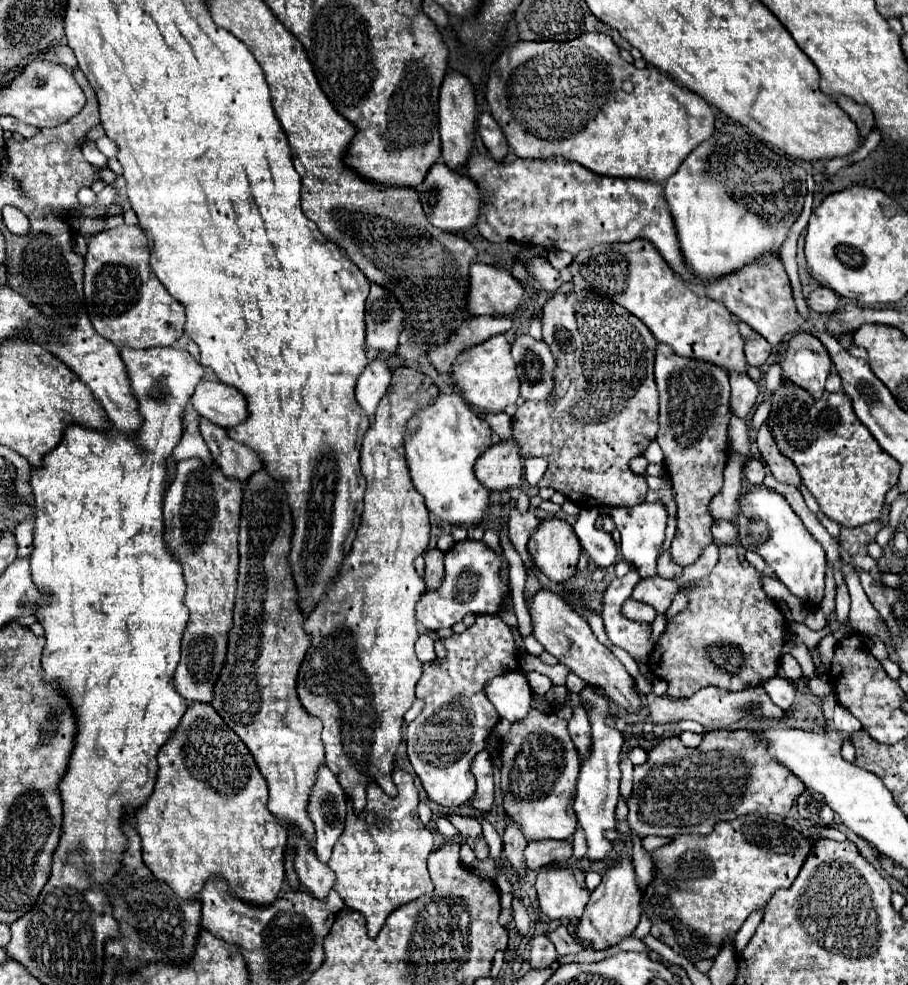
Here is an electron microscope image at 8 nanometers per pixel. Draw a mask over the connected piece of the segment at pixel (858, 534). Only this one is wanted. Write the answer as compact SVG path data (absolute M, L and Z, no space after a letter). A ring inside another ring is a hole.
M877 519L877 521L865 523L865 525L859 525L853 529L841 527L841 535L839 535L839 545L845 551L849 551L853 563L857 567L861 567L863 571L867 571L873 577L873 581L879 585L883 585L881 583L881 569L877 567L877 561L873 557L869 557L867 547L869 547L869 543L875 541L875 535L881 527L883 527L883 523Z

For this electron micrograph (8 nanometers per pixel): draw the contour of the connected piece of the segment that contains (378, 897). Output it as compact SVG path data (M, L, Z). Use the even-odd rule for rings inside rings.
M395 767L391 777L397 783L397 797L385 795L385 791L371 781L367 785L367 805L363 813L355 813L351 801L347 801L345 831L335 843L327 863L337 877L335 891L345 905L365 915L369 937L377 937L393 909L433 891L427 871L427 857L433 851L433 833L417 815L417 787L405 769Z

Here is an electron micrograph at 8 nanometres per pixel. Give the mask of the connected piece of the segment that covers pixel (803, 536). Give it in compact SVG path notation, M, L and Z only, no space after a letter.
M751 487L747 493L741 495L739 503L739 543L749 551L759 553L795 597L799 597L811 607L817 607L823 599L827 569L825 549L821 547L821 543L805 529L803 521L795 515L791 505L777 491L771 491L767 487Z

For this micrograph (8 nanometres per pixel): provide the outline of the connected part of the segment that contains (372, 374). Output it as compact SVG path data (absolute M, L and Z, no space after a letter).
M371 361L363 375L357 379L357 403L363 409L363 413L369 417L369 421L373 421L373 415L377 411L377 405L381 401L381 397L387 393L387 387L391 383L391 369L385 361Z

